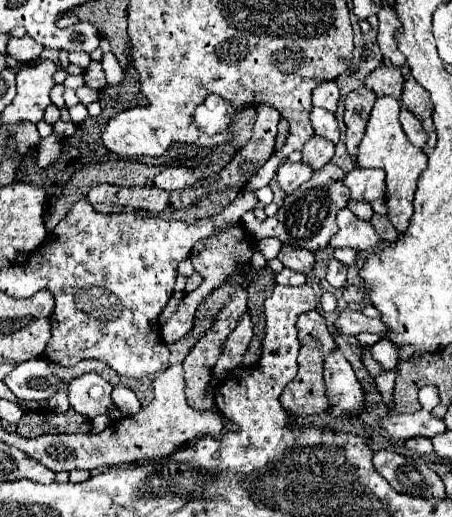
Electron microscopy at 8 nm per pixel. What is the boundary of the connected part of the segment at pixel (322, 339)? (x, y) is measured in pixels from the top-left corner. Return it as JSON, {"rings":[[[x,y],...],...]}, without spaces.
{"rings":[[[318,311],[302,313],[302,317],[298,317],[298,341],[300,341],[298,375],[294,377],[294,381],[288,383],[288,387],[280,395],[280,403],[286,411],[292,411],[292,415],[308,417],[328,409],[328,395],[324,387],[324,359],[338,349],[338,343],[334,341],[334,335],[326,325],[324,315],[320,315]]]}

